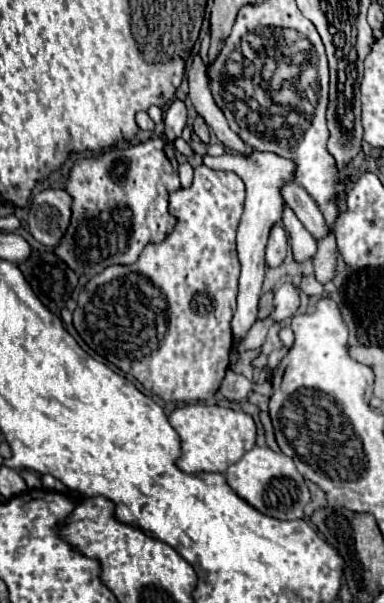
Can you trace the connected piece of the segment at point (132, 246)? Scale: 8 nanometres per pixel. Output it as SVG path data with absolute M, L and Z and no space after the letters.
M155 137L127 149L115 147L99 157L79 159L71 165L65 191L73 201L73 217L55 253L77 275L91 279L109 265L135 263L147 243L163 241L175 227L175 217L167 211L167 199L181 185L177 165L167 157L165 149L167 143Z

